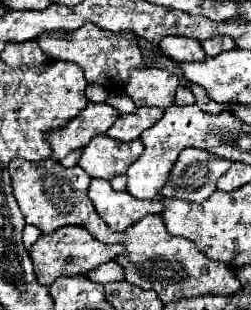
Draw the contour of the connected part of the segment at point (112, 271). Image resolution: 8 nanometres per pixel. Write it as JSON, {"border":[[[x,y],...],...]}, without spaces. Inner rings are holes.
{"border":[[[113,261],[113,263],[103,263],[101,267],[97,267],[97,271],[91,271],[89,279],[93,279],[95,283],[113,283],[113,281],[123,281],[125,279],[125,269]]]}

